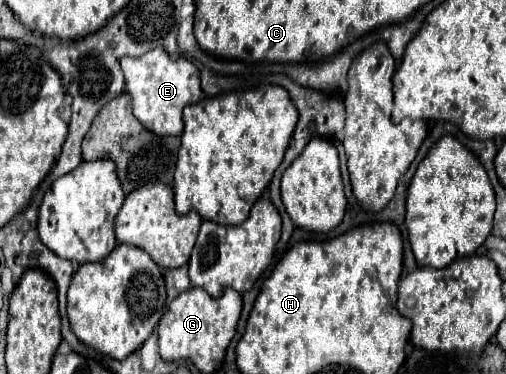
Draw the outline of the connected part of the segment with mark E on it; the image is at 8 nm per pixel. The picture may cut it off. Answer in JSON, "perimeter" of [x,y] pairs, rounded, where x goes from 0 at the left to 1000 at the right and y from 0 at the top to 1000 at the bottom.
{"perimeter":[[[322,126],[298,131],[279,152],[243,152],[239,184],[247,195],[247,243],[263,265],[263,307],[306,361],[358,361],[362,286],[389,275],[401,254],[389,179],[362,158],[338,152]]]}

